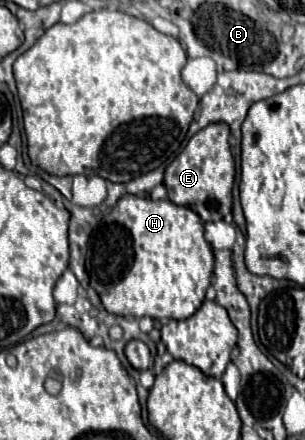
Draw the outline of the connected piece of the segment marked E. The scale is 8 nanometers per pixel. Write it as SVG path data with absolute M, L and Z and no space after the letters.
M209 124L199 130L185 150L165 168L165 188L169 192L169 200L191 208L201 216L203 222L217 222L231 214L231 190L235 180L235 160L229 148L231 128L227 124Z

